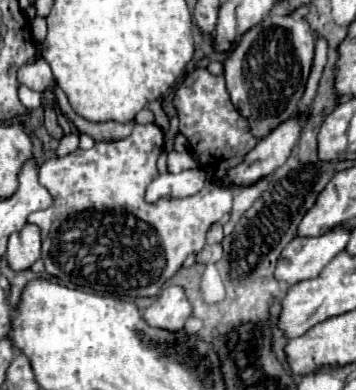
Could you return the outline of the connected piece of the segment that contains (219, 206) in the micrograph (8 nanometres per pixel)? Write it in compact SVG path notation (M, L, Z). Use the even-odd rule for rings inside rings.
M136 124L128 138L98 140L90 150L78 148L66 156L54 156L40 166L40 182L52 192L54 204L30 214L28 222L42 230L42 260L50 276L56 276L62 282L68 276L72 284L106 296L156 296L164 282L184 264L188 254L202 250L206 244L206 230L232 210L232 192L220 184L210 184L188 198L146 204L144 188L159 174L157 160L164 148L162 136L160 126L156 124ZM160 246L166 256L166 268L162 268Z

